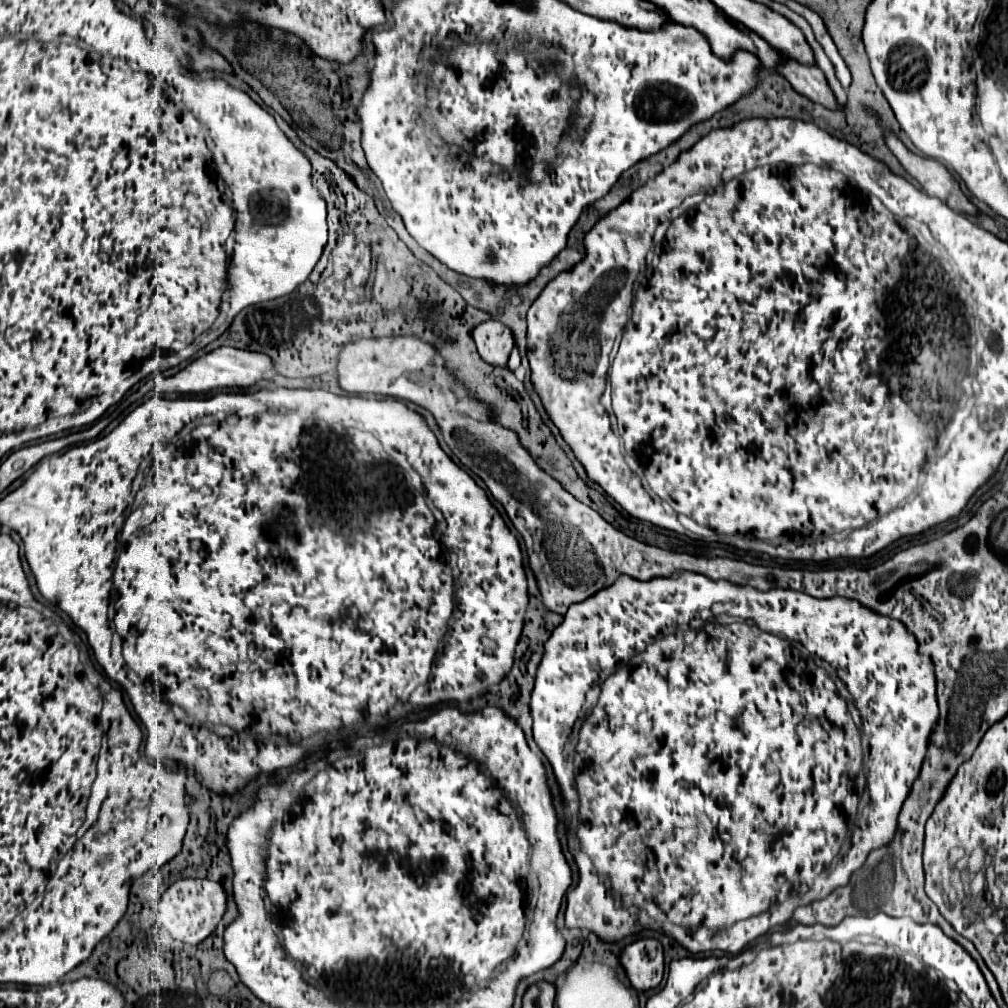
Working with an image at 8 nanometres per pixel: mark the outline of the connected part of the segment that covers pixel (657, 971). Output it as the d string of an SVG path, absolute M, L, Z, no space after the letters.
M638 939L624 947L622 965L634 989L656 989L664 979L664 949L656 939Z

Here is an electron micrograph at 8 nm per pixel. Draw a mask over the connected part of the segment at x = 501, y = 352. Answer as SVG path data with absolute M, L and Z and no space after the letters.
M488 319L486 323L480 323L474 329L474 341L478 345L478 353L490 365L506 367L514 347L514 337L512 331L504 323L496 319Z

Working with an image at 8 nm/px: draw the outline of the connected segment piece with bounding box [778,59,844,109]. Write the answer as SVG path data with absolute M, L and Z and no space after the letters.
M786 59L786 63L778 67L778 71L790 81L790 85L798 93L806 95L814 103L826 109L844 109L844 107L838 107L838 103L834 103L834 95L830 95L830 85L826 83L826 77L822 75L820 67L802 65L802 63L796 63L794 59Z

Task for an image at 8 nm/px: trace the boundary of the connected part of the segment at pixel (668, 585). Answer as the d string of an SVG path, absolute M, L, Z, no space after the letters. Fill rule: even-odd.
M678 571L678 575L672 579L658 577L658 579L650 579L646 583L642 583L638 579L630 579L628 575L622 575L622 579L616 579L610 587L598 591L598 595L592 595L590 599L584 599L582 603L574 603L574 607L568 607L564 621L552 631L550 639L546 641L544 657L542 657L537 669L534 691L532 691L532 699L530 699L530 711L532 711L534 741L538 743L540 751L546 755L546 759L550 761L556 781L562 787L562 794L566 803L570 805L568 807L571 807L572 813L577 814L579 799L580 803L594 805L592 807L594 811L580 811L580 815L578 815L580 829L578 829L577 838L580 841L580 849L584 853L580 849L574 851L576 863L580 867L580 881L574 887L574 891L570 891L566 897L566 927L592 931L598 935L600 941L616 943L616 941L622 941L624 937L638 931L636 917L628 911L628 907L634 905L634 907L646 911L648 917L654 921L674 923L674 925L682 927L686 931L686 935L682 935L682 945L688 951L704 953L704 951L720 949L730 955L744 951L756 937L762 937L770 929L790 921L790 915L794 913L796 907L824 899L824 895L830 895L830 891L834 891L836 887L846 885L850 875L864 865L864 861L872 849L884 847L886 843L890 843L890 839L894 839L894 831L898 829L898 811L902 809L902 803L906 801L906 795L910 793L914 779L918 779L922 759L926 757L926 747L930 745L930 731L934 731L934 727L938 723L934 663L932 663L930 655L918 653L918 641L914 639L914 635L908 633L908 629L902 621L886 617L886 615L878 615L876 611L870 611L868 607L862 607L858 601L850 601L846 597L814 599L806 593L790 591L790 589L758 591L758 589L746 587L746 585L712 581L710 577L694 573L694 571ZM718 615L724 615L722 621L730 623L730 627L722 627L722 623L720 625L718 623L704 623L700 629L690 627L690 629L678 629L674 633L662 635L662 629L668 625L688 625L690 619L694 619L694 617L710 621ZM744 619L752 619L764 631L754 631L754 627L750 627L750 623L734 623L734 621L744 621ZM792 641L802 643L802 649L808 655L818 657L824 663L836 667L838 677L842 677L844 683L848 685L854 704L862 715L862 731L870 733L870 767L864 767L864 761L862 761L864 751L860 745L860 739L862 739L860 727L854 723L854 719L846 711L846 707L844 709L840 707L842 703L846 705L846 699L836 697L838 693L833 679L826 676L824 669L821 665L816 664L814 658L808 659L806 667L806 659L802 659L800 649L796 649ZM602 671L606 671L606 673L614 671L614 673L608 675L606 681L602 681L598 703L590 711L590 715L598 715L598 719L602 719L602 739L598 739L598 731L594 731L594 723L598 723L598 719L590 719L590 727L586 727L586 719L582 719L582 715L584 715L582 707L586 707L586 693L592 687L592 683L598 683L598 677ZM578 719L582 719L582 729L578 733L578 743L576 743L578 783L574 783L574 767L572 767L572 761L566 757L564 745L570 739L570 733L572 733L574 723ZM750 753L764 753L764 765L734 765L734 761L750 761ZM892 767L894 767L894 777L892 777L892 773L888 773L888 777L880 775L878 783L876 783L876 791L874 791L876 773L880 773L882 769L892 769ZM864 791L868 791L868 793L874 791L874 793L870 793L872 799L870 799L868 807L862 809L862 813L856 819L856 825L860 831L852 831L850 851L842 857L842 861L838 865L832 865L834 857L838 857L842 843L848 837L848 817L858 813L860 795L864 795Z

